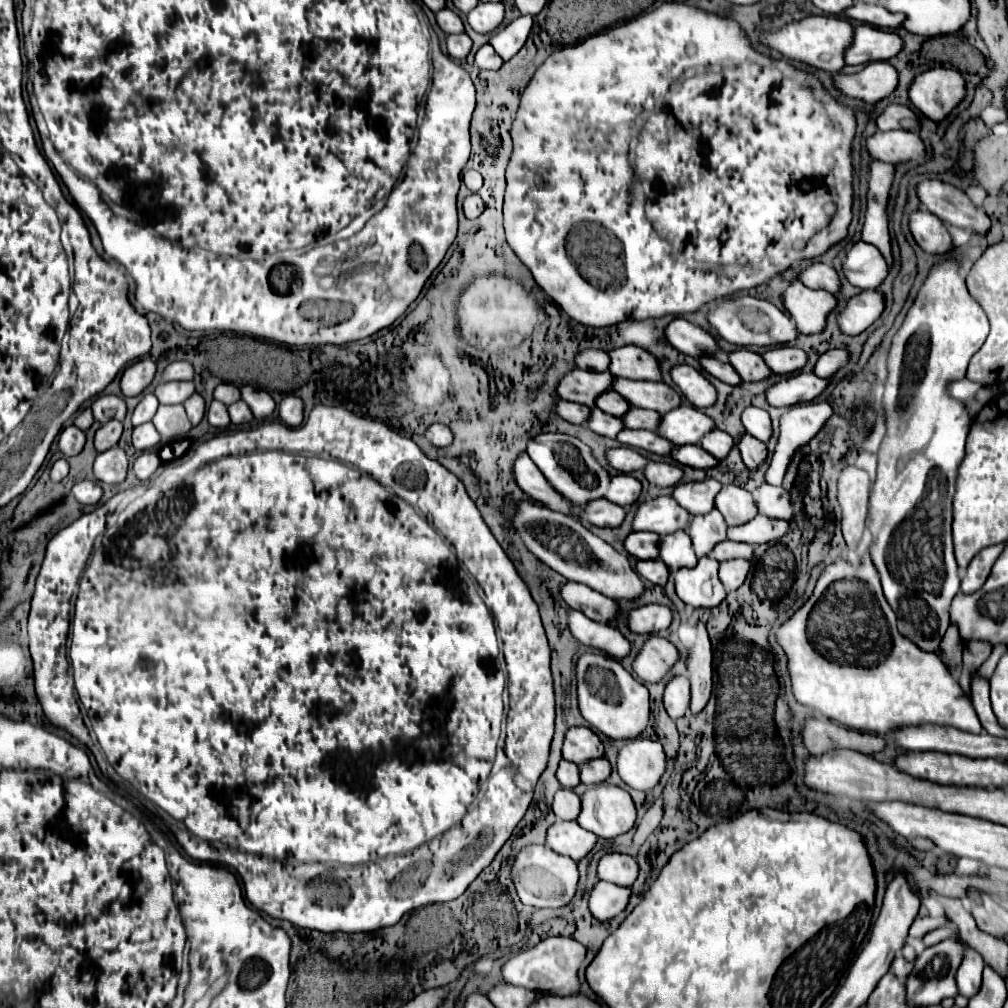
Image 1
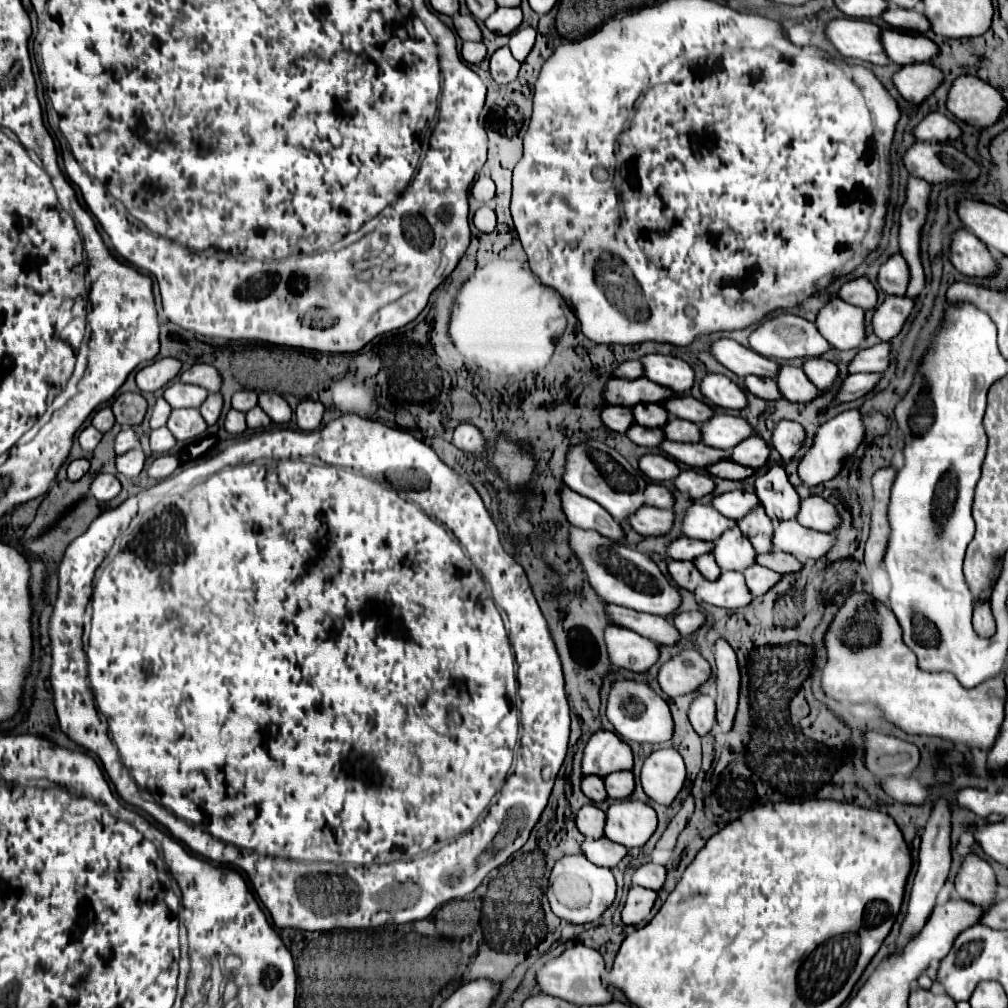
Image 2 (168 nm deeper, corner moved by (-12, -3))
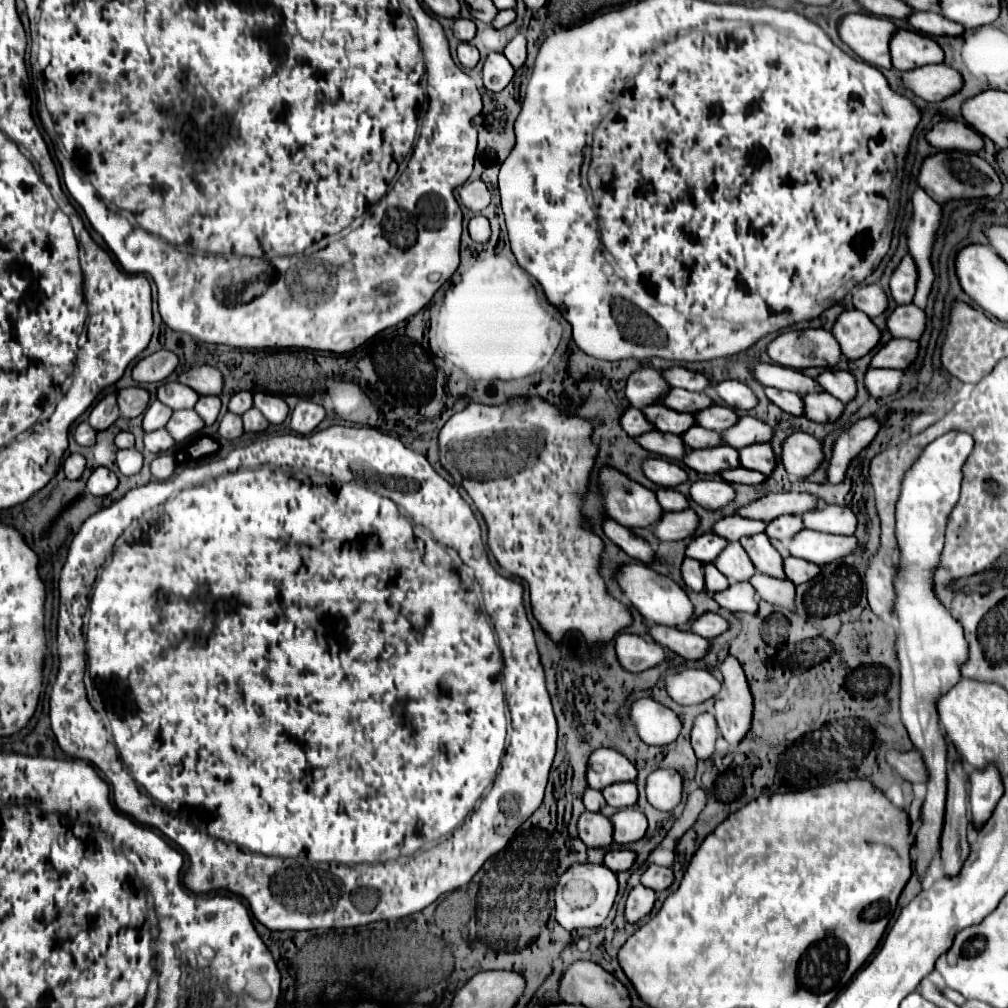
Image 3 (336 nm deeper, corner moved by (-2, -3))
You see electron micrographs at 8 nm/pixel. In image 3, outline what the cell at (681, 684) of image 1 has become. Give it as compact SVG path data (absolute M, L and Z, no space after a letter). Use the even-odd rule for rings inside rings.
M702 713L700 719L696 719L696 727L692 729L692 747L698 759L706 761L714 755L714 745L718 739L718 725L714 715Z

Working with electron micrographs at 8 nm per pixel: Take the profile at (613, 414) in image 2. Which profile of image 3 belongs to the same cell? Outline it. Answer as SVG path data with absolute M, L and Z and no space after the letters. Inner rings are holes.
M630 407L628 411L624 411L622 419L620 419L620 425L624 427L624 431L630 435L630 437L640 437L648 431L654 431L656 427L644 417L644 413L640 409L634 409Z

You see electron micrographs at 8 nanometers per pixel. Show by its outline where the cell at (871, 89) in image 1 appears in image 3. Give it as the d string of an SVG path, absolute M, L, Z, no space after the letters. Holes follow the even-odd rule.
M924 65L914 71L906 71L902 77L910 91L932 103L956 95L964 85L962 75L948 65Z

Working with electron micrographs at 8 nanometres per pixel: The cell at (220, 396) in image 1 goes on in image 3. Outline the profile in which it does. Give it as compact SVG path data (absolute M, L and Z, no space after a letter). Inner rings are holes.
M240 391L240 393L236 393L236 395L230 399L228 409L230 409L230 413L234 413L234 415L244 415L248 409L252 409L252 405L254 405L252 393L250 393L250 391Z

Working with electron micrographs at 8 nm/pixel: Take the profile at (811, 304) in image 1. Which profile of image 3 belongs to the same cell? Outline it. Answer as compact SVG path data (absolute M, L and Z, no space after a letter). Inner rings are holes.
M858 309L844 311L838 317L832 333L836 333L836 339L846 359L860 359L868 355L882 339L882 331L872 323L866 313Z

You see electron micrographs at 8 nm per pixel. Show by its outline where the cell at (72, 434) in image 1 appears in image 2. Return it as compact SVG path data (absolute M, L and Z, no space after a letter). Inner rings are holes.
M92 425L86 427L86 429L80 433L80 437L78 437L80 447L82 447L82 451L86 451L86 453L92 453L92 451L96 449L96 445L100 443L100 439L102 439L102 433L96 431Z

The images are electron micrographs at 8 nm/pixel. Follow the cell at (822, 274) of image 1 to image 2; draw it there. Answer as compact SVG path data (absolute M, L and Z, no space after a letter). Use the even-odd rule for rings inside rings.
M858 277L858 279L852 279L852 281L846 281L840 291L838 291L838 297L850 305L858 305L862 309L870 309L876 305L876 299L878 299L878 293L876 289L872 287L872 283L866 279L866 277Z

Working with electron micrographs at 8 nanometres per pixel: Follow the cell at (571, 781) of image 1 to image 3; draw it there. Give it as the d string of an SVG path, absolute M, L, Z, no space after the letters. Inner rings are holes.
M586 789L586 793L584 793L584 805L586 805L588 811L600 811L606 805L606 801L604 801L600 791Z

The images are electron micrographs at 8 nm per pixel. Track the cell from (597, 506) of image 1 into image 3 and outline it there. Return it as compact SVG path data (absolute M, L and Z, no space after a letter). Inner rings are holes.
M694 509L664 513L662 521L656 523L656 535L660 541L682 541L692 537L700 527L700 517Z

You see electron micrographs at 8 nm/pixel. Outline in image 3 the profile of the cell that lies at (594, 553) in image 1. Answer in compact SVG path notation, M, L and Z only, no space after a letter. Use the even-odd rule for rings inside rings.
M632 563L632 565L624 565L618 573L618 581L622 591L628 595L628 599L632 601L632 605L652 623L658 625L666 625L666 627L680 627L686 625L692 615L694 615L694 607L686 595L686 591L676 585L670 577L656 573L654 569L642 565L642 563Z

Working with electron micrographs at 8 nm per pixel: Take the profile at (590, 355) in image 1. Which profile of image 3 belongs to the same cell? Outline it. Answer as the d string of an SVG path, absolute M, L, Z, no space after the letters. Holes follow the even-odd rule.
M642 367L634 371L626 385L626 395L632 403L632 407L642 409L648 405L658 405L668 393L672 391L670 383L660 375L660 371Z

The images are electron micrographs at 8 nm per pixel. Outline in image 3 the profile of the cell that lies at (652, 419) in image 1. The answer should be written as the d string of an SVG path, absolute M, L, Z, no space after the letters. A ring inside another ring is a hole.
M692 427L688 433L684 433L684 441L688 447L692 449L706 449L706 447L716 447L722 443L720 433L716 431L708 431L704 427Z

